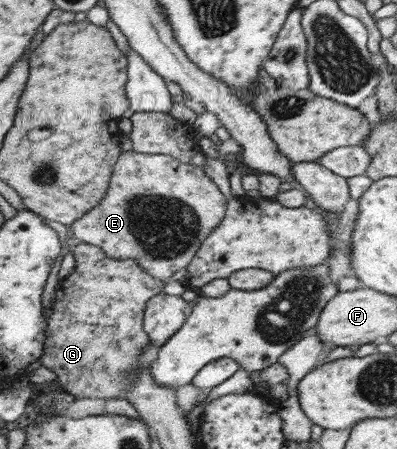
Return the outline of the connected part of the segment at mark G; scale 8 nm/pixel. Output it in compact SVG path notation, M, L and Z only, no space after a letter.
M79 242L73 251L75 261L74 271L66 278L60 280L60 283L56 290L56 298L53 302L52 309L53 314L50 315L49 325L50 331L46 334L48 345L46 351L40 362L43 366L51 370L51 375L58 376L62 383L62 388L66 392L73 394L77 398L119 398L125 397L128 390L136 383L136 378L140 375L141 356L143 356L143 350L150 342L150 336L145 329L146 308L152 298L155 298L158 294L163 292L166 281L155 278L151 273L147 272L142 265L132 259L127 260L115 260L114 257L109 257L101 247Z

